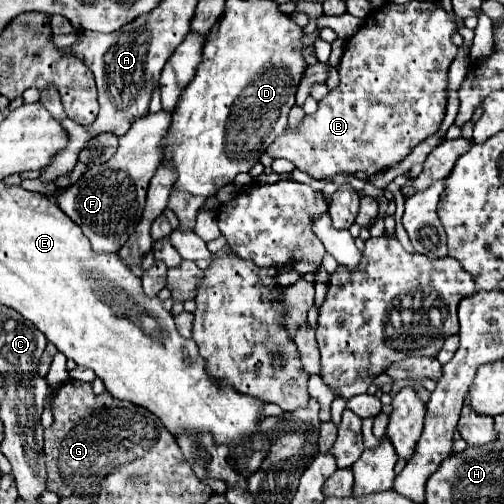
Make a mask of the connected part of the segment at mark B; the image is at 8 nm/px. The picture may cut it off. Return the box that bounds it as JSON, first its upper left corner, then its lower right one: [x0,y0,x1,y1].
[265,3,459,179]

